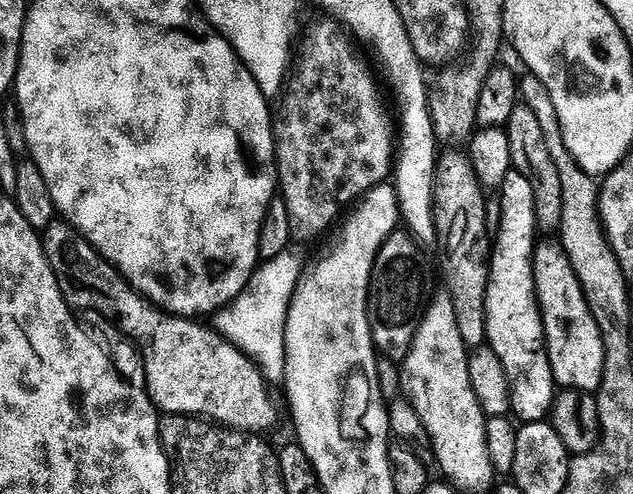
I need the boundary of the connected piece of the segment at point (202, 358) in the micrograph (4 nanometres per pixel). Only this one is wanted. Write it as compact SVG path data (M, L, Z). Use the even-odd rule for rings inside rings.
M57 219L40 237L46 258L50 260L52 271L58 280L62 297L70 304L71 310L95 309L106 321L111 321L128 340L134 341L142 352L142 369L146 372L146 385L150 400L163 414L185 413L187 417L209 419L217 424L243 431L253 430L264 420L260 407L268 407L266 390L268 385L263 380L259 368L234 344L227 341L221 333L206 323L199 323L189 317L176 317L165 312L157 305L151 305L141 293L138 293L120 276L113 265L109 265L85 237L65 220Z

